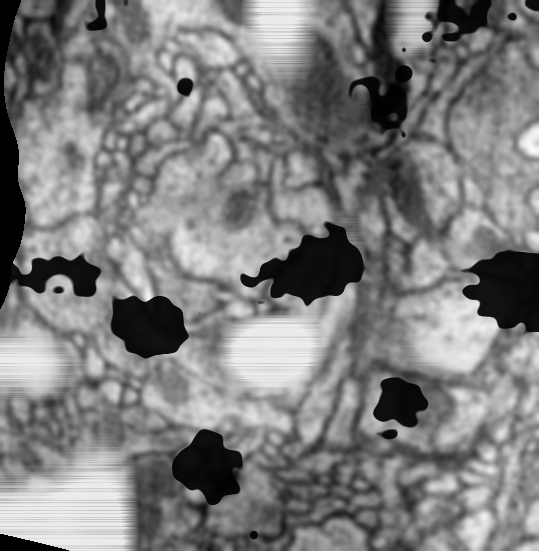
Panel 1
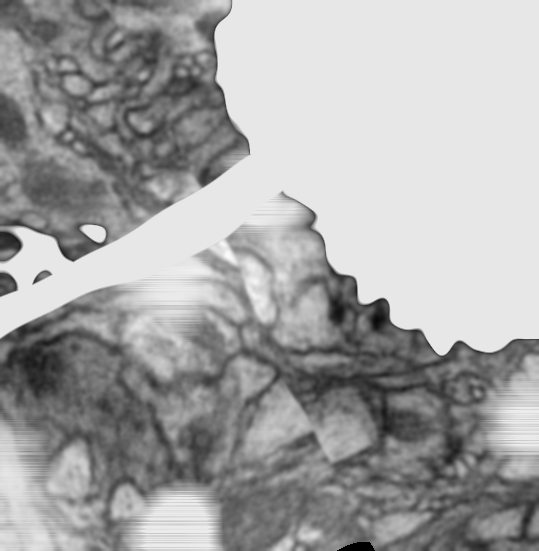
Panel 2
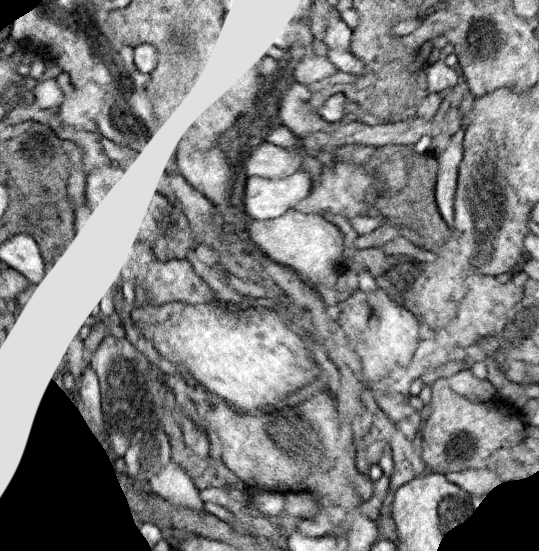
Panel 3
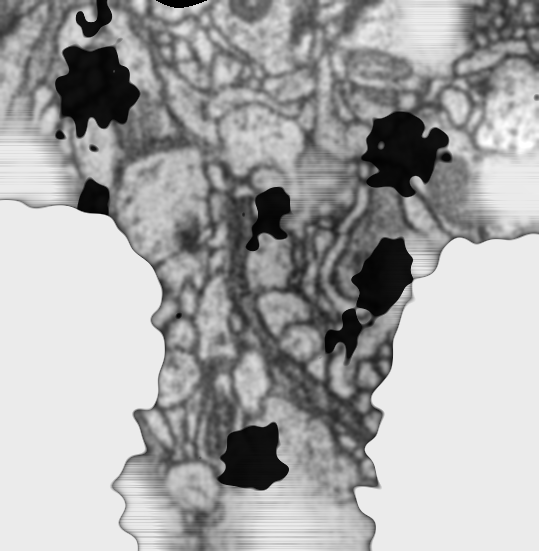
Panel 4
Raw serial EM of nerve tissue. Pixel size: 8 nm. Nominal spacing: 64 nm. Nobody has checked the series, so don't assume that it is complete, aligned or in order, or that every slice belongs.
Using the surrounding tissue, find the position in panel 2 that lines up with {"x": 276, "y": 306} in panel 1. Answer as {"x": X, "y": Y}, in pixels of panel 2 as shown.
{"x": 329, "y": 303}

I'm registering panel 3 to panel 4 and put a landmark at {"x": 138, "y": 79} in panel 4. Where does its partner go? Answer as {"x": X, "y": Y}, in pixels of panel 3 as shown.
{"x": 340, "y": 475}

